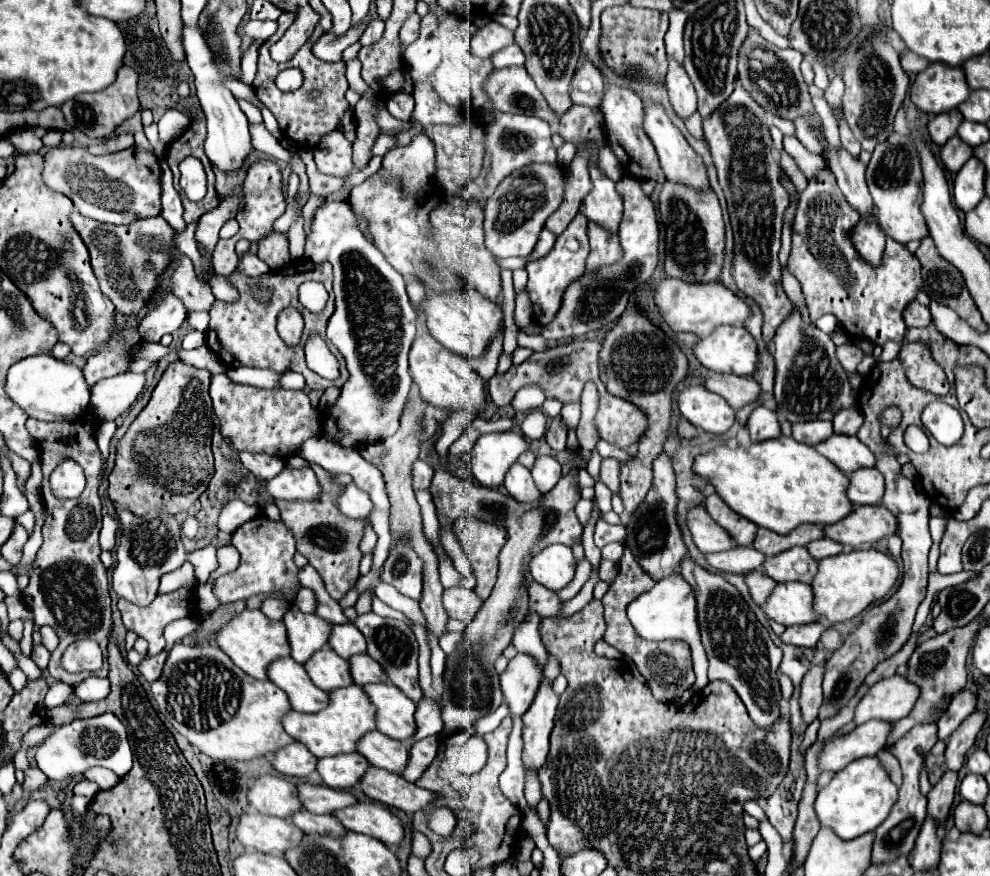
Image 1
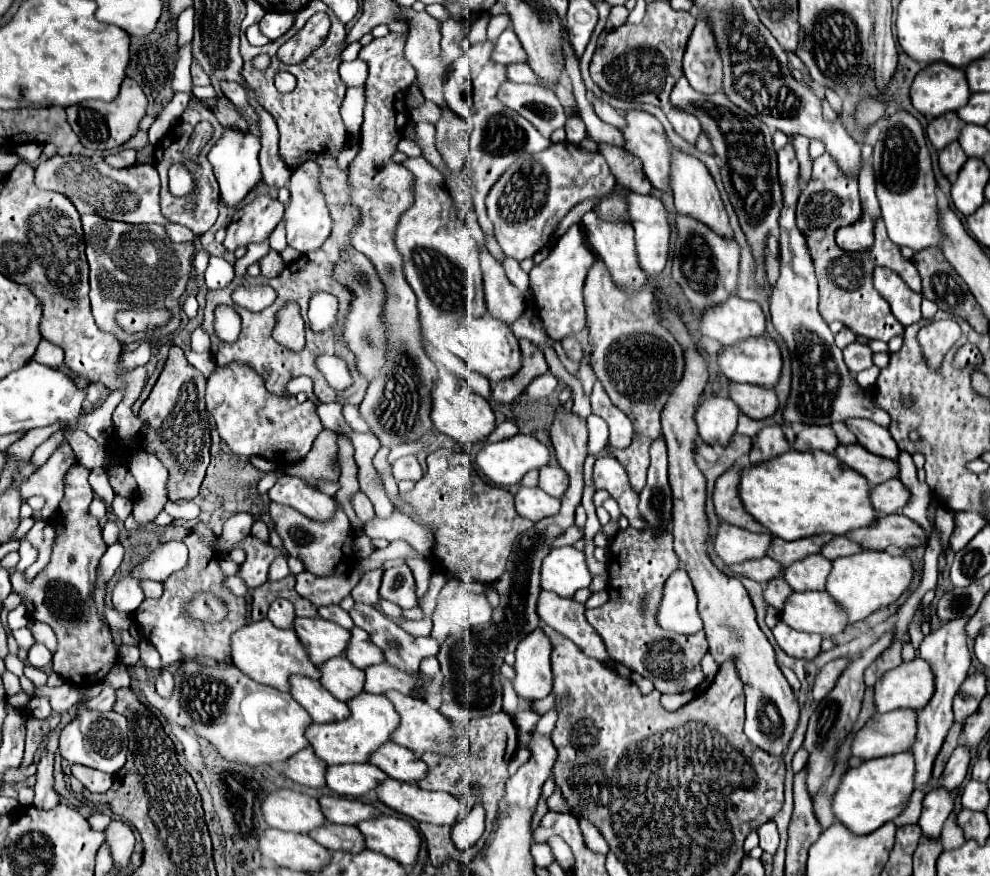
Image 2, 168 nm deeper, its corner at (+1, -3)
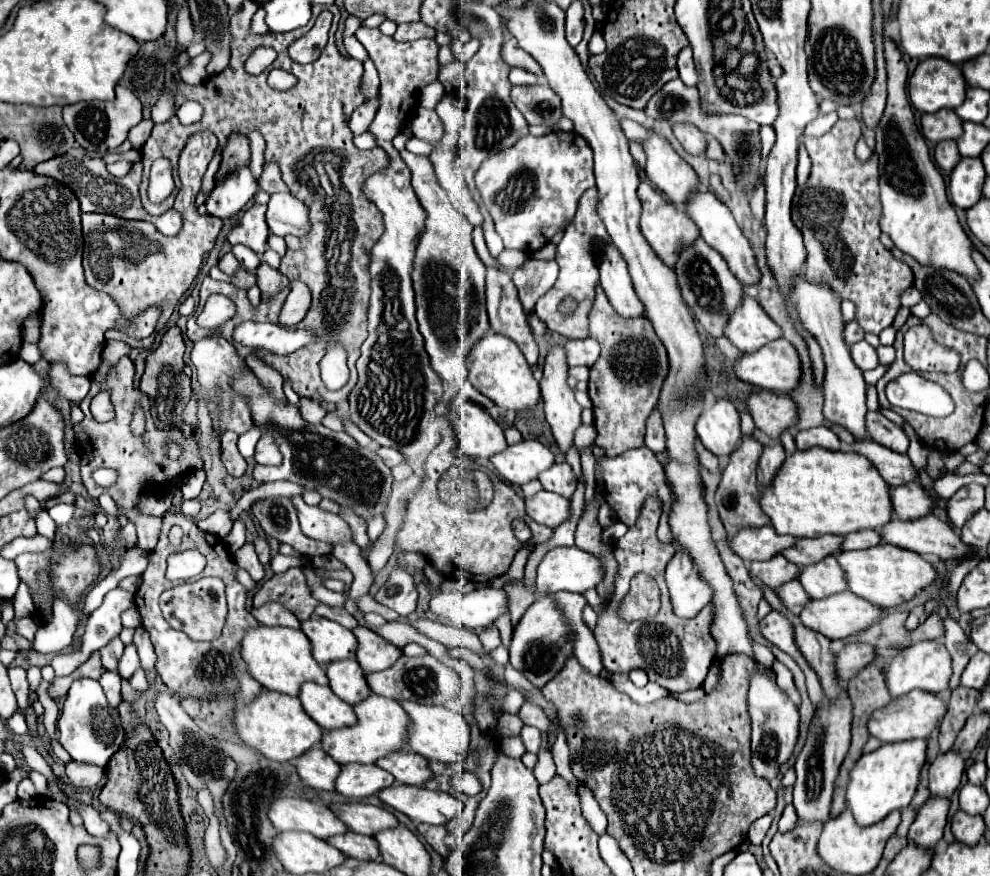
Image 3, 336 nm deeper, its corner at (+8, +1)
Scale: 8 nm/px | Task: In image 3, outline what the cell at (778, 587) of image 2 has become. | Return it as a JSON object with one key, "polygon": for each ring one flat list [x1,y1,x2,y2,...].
{"polygon":[[788,581,784,585,780,585,778,589,774,589,776,595,780,597,780,601,784,603,784,607,792,613,800,611,800,605,804,605,804,599,810,601,810,597,802,591,802,585,798,581]]}

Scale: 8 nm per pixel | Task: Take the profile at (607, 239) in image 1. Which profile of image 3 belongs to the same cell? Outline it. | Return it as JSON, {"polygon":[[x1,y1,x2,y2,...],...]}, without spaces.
{"polygon":[[600,285,588,315,590,337,602,347,598,361,590,367,588,395,594,403,594,425,598,437,594,445,606,455,616,457,628,449,644,445,646,419,658,403,662,383,668,375,668,353,646,317,624,319,608,303]]}

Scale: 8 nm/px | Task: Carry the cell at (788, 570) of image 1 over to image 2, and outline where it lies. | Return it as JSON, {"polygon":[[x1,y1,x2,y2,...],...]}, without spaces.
{"polygon":[[819,553,783,569,783,577,795,591,823,591,829,573,831,561]]}

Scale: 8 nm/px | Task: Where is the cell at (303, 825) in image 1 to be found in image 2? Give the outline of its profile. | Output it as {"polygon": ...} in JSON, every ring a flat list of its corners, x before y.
{"polygon":[[327,823,323,829,315,829,309,833,317,843,327,847,329,851,349,851,349,853,361,853,365,849,363,833,359,833,357,827,347,825,335,825]]}

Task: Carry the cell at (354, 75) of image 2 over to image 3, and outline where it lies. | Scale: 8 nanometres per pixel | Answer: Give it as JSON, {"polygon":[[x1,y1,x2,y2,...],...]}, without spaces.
{"polygon":[[346,37,346,39,344,39,344,47,346,47,346,53,348,53,350,57,358,59,360,63,364,63,364,61,368,59,366,49,362,47,362,43,360,43,356,37]]}

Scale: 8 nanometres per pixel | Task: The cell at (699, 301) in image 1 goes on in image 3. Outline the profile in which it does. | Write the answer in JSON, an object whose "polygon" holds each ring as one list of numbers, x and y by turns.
{"polygon":[[744,297,736,311,730,315,724,327,724,335,742,353,752,353,760,349,760,345,778,339,782,333,780,327,764,313,764,309,760,309,756,299]]}

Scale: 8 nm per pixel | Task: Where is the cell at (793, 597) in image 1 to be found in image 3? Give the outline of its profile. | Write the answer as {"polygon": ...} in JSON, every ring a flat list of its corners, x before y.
{"polygon":[[842,591,842,593,834,593,828,595,824,599,810,599,804,609,798,613,798,619,802,625,808,625,810,629,826,635,828,639,842,639,848,635,856,635,862,629,868,629,870,625,878,623,882,609,876,609,874,605,868,605,868,601,856,597,854,593]]}

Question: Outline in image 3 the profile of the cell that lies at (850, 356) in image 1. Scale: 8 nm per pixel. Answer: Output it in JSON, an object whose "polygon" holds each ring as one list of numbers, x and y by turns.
{"polygon":[[858,341,858,343,850,345,850,355,852,355,852,361,854,361,862,371,868,371,868,369,878,367,876,349,874,349,872,345,868,345,866,341]]}

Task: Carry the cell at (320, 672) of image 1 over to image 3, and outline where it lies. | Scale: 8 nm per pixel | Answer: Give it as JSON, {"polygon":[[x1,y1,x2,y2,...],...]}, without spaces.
{"polygon":[[340,659,328,663,326,675,330,681,330,689,350,705,362,701,372,693,368,689,368,683,364,681,364,671,356,659]]}

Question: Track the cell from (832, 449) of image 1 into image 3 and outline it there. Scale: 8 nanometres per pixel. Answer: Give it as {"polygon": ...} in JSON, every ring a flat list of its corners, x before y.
{"polygon":[[856,439,852,443,852,451,858,455,864,455,872,465,876,465,878,473,892,487,914,481,914,477,918,475,912,461,908,459,908,455,894,453,888,447,876,443,872,439]]}

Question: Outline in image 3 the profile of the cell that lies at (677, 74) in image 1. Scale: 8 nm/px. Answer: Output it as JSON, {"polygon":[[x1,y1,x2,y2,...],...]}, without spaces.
{"polygon":[[674,123,674,137,682,143,682,147,692,155,702,155,706,149,706,135,694,127,692,123]]}

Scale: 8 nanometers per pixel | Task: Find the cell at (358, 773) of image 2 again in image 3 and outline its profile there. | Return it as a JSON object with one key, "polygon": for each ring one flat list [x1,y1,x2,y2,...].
{"polygon":[[346,763,342,765,340,775,336,777,336,791,352,799,364,799,376,795,378,791,392,783,394,777,388,771,380,769,378,765]]}

